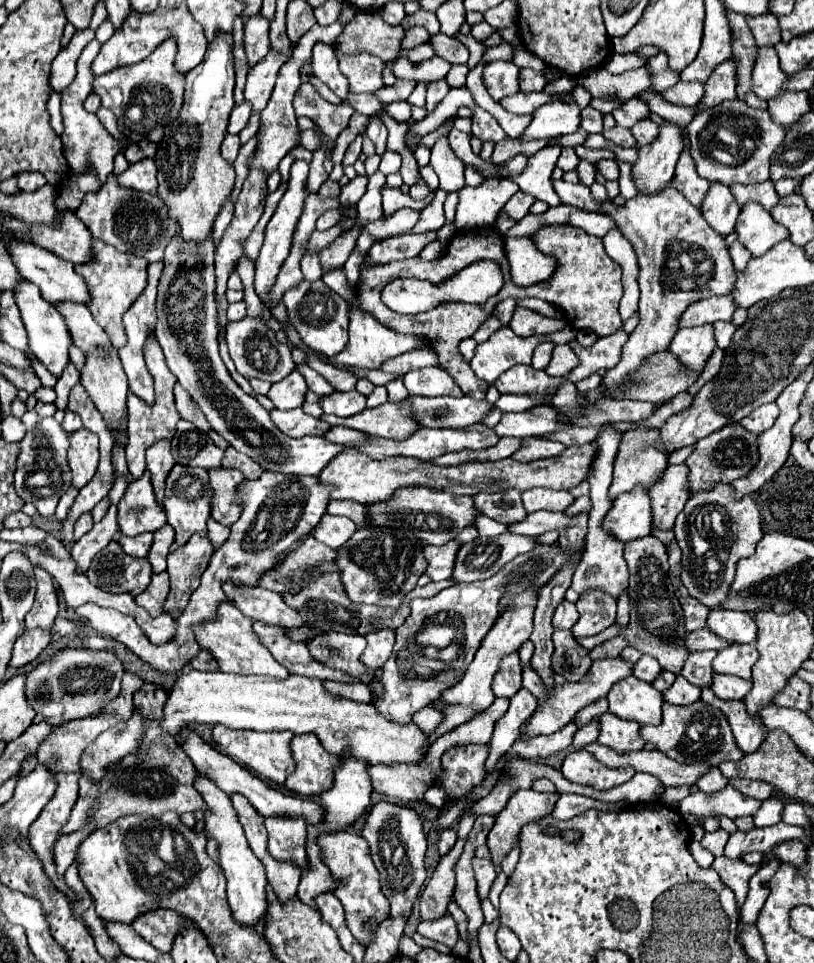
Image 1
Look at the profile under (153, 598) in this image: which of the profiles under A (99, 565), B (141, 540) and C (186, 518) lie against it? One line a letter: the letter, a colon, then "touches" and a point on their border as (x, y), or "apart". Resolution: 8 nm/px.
A: touches (146, 586)
B: apart
C: apart

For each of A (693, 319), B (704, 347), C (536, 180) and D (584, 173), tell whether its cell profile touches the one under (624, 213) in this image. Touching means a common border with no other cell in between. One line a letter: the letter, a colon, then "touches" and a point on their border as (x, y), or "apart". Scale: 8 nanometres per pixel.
A: touches (697, 301)
B: touches (672, 338)
C: touches (556, 192)
D: touches (584, 184)

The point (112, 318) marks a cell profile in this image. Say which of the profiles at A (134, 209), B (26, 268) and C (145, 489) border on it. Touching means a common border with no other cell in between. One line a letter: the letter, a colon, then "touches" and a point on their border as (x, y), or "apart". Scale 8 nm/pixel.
A: touches (119, 249)
B: touches (86, 283)
C: apart

